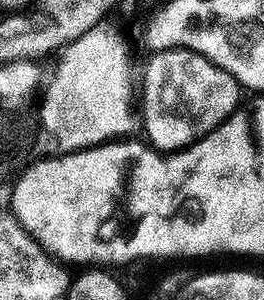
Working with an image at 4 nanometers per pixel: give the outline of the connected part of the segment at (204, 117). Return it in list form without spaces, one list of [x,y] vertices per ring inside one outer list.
[[[170,49],[150,54],[149,64],[145,67],[145,85],[143,87],[143,97],[140,96],[145,109],[145,135],[152,146],[162,153],[170,151],[181,151],[184,147],[190,147],[192,143],[198,143],[207,133],[211,133],[221,123],[225,122],[234,111],[238,110],[242,102],[243,88],[240,83],[231,77],[219,65],[207,61],[194,51],[182,51],[180,49]]]

